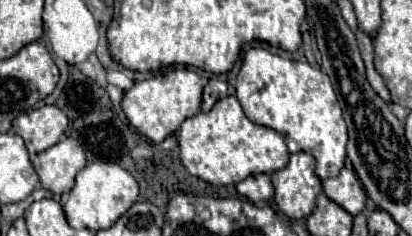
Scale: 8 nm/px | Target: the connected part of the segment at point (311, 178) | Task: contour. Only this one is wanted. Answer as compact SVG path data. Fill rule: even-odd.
M293 153L287 167L271 175L275 203L291 219L305 219L315 209L321 181L315 175L315 159L309 153Z

